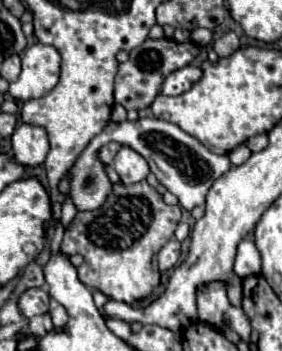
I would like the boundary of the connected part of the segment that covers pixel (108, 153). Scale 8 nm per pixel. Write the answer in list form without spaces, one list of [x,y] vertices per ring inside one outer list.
[[[108,143],[108,145],[104,145],[104,147],[100,149],[100,159],[102,159],[106,165],[112,165],[112,159],[114,159],[114,155],[118,153],[120,147],[122,147],[120,143]]]

